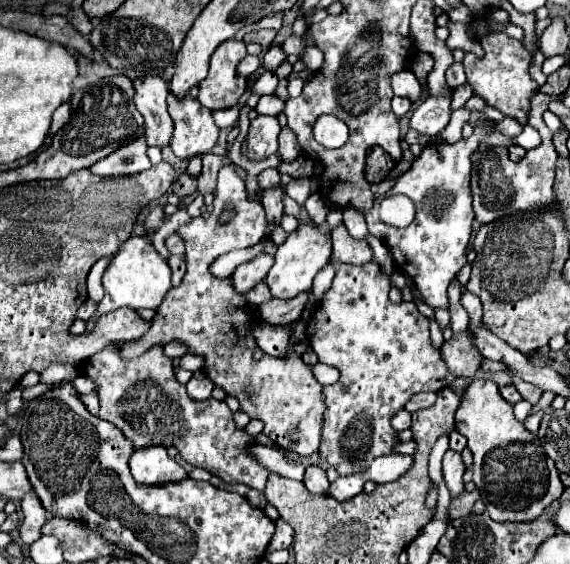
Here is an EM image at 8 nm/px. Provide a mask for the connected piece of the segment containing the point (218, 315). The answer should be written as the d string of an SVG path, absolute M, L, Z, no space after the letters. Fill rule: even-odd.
M224 167L218 175L212 215L208 219L196 217L188 225L176 229L176 233L182 237L186 247L184 255L188 271L182 279L182 285L174 287L172 293L166 295L166 301L156 309L148 333L136 341L120 343L120 355L130 359L146 353L154 345L180 341L186 345L188 355L198 355L204 359L202 371L206 377L210 377L210 381L226 395L236 397L240 401L240 411L244 411L250 419L260 419L264 423L262 433L274 445L302 457L316 453L326 409L322 391L324 387L316 381L310 367L294 349L296 339L306 331L306 321L294 321L294 333L290 333L290 347L286 349L286 357L270 357L264 353L260 361L254 361L254 351L258 349L254 341L254 325L268 323L252 317L250 301L234 289L230 277L218 279L210 273L210 265L220 255L232 249L250 247L266 237L268 219L264 205L260 201L250 201L244 181L230 167ZM226 207L232 207L234 215L222 223L220 215ZM240 335L244 335L244 339L240 339Z

